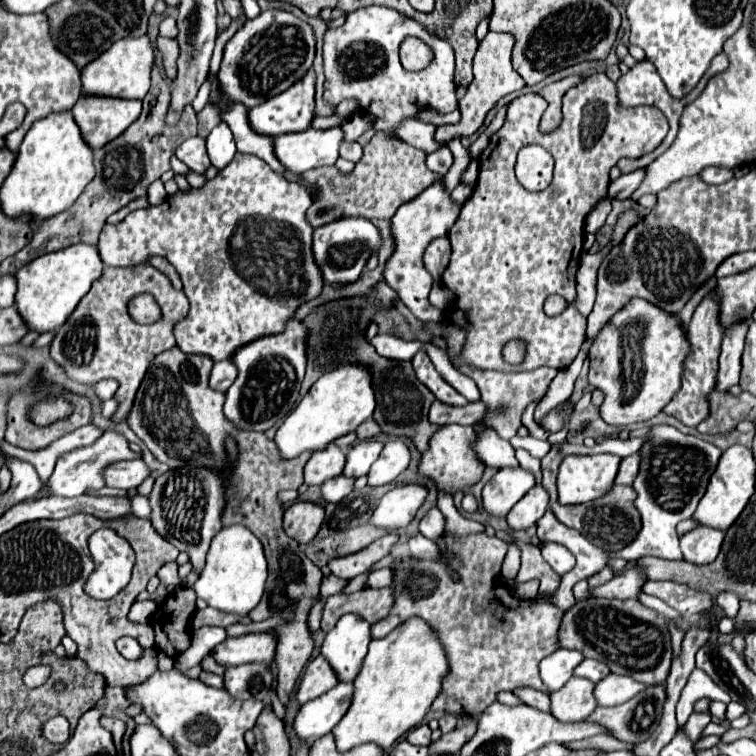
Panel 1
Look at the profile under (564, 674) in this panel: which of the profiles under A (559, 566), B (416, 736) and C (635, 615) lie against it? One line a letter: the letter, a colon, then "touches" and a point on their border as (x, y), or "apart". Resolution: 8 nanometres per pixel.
A: apart
B: apart
C: touches (573, 649)

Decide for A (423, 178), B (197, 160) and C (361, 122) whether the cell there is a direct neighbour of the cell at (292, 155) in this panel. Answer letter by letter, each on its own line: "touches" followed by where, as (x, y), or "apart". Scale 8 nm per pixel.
A: touches (316, 168)
B: apart
C: touches (343, 133)

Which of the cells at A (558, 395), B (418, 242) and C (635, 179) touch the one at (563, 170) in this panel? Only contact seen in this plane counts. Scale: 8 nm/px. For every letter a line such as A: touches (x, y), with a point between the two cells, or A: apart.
A: touches (575, 357)
B: touches (455, 221)
C: touches (608, 190)

